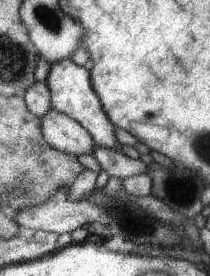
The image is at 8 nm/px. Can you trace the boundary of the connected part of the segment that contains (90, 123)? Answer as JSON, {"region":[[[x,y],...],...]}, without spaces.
{"region":[[[62,59],[51,64],[45,83],[49,85],[52,108],[58,112],[66,113],[80,122],[86,129],[89,129],[97,146],[120,151],[121,144],[116,142],[116,138],[114,138],[114,123],[109,119],[97,91],[93,88],[89,66],[83,67],[74,64],[73,60]]]}

